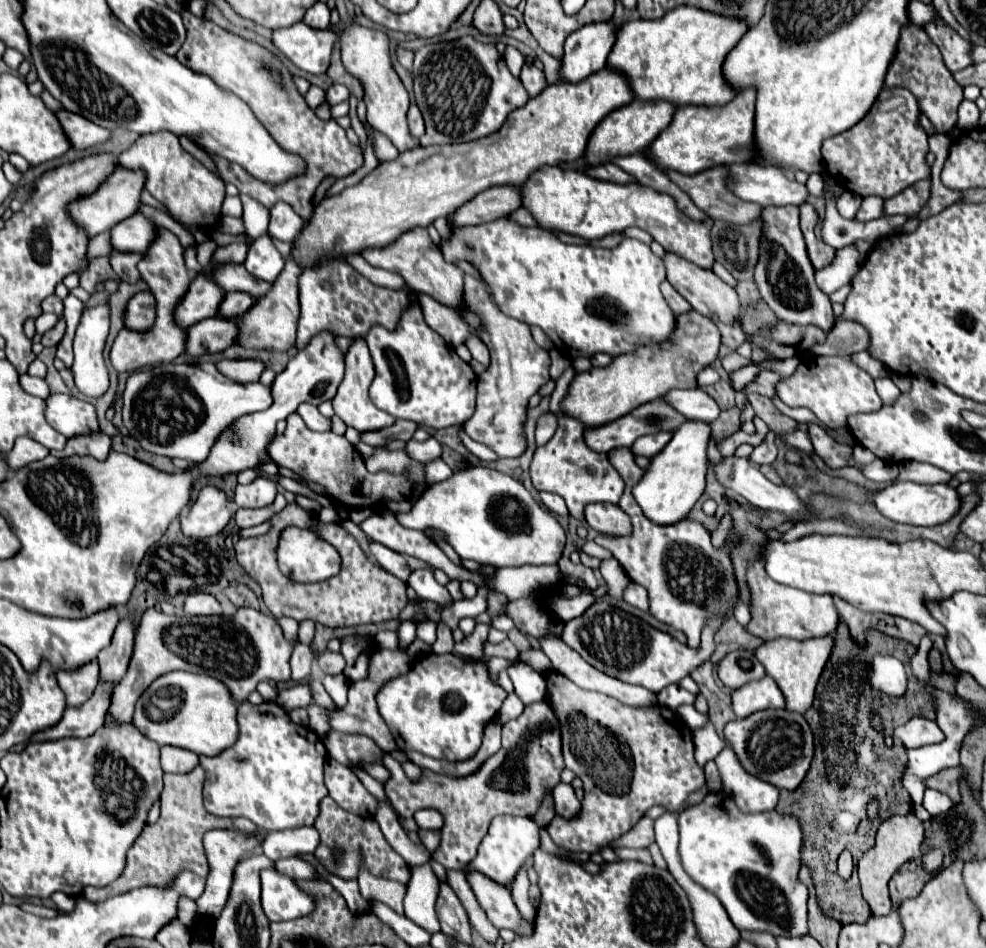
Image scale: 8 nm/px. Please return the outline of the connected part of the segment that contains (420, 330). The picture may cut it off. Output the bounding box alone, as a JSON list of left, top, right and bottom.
[366,303,476,429]

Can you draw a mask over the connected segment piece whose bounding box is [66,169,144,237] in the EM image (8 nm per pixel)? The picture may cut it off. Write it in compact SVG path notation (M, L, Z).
M118 169L112 173L112 177L106 177L106 181L102 181L102 183L104 185L100 185L94 193L88 193L88 197L78 197L78 199L70 201L70 205L66 205L70 219L80 229L84 229L88 237L110 231L116 223L120 223L122 219L136 213L138 203L140 203L140 191L144 187L144 175L142 175L142 171Z

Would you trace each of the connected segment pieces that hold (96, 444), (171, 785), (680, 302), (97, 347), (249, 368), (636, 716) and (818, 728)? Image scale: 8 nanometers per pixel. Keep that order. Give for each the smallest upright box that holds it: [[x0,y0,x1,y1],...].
[[54,431,112,459],[84,765,258,901],[660,281,692,315],[72,303,110,397],[216,359,264,383],[544,669,704,853],[776,623,936,925]]

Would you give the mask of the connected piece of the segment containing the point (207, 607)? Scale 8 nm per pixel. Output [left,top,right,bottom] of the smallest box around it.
[184,593,222,615]

